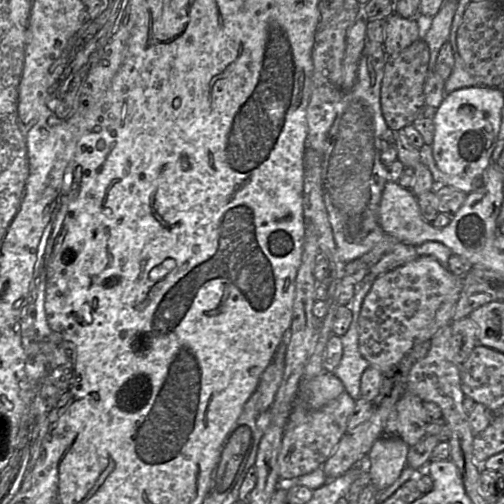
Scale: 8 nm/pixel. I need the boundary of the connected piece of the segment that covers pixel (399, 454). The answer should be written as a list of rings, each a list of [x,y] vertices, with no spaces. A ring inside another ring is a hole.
[[[382,435],[368,453],[370,482],[379,492],[391,486],[407,466],[409,446],[399,436]]]

